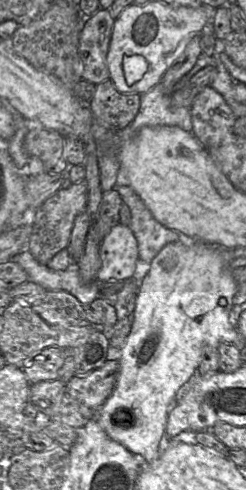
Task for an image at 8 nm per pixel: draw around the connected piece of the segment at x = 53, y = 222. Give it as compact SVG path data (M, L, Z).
M83 179L78 183L72 183L67 188L61 187L36 209L28 250L40 264L47 265L53 256L67 247L74 220L80 213L86 211L86 203L87 186Z

